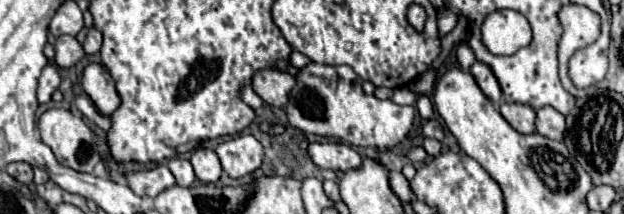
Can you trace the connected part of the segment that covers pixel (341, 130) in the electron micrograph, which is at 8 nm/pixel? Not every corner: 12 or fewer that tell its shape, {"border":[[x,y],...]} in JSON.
{"border":[[307,64],[283,108],[305,134],[393,148],[415,108],[349,66]]}

